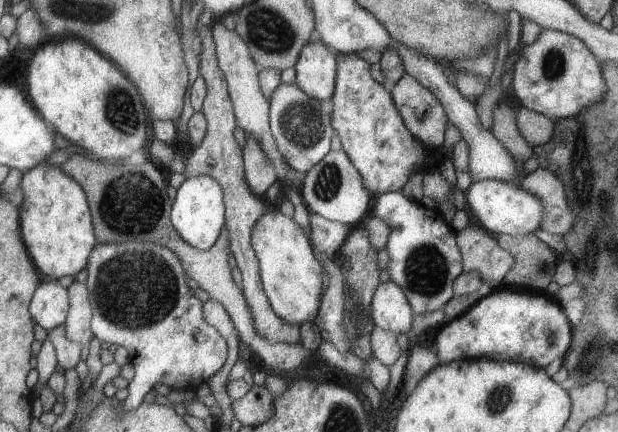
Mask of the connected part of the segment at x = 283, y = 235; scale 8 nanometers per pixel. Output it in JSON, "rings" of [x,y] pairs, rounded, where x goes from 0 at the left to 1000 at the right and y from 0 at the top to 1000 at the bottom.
{"rings":[[[437,475],[437,486],[421,498],[414,509],[408,542],[408,563],[414,583],[421,650],[443,725],[453,738],[472,752],[487,752],[494,743],[506,743],[513,727],[515,688],[518,688],[518,669],[521,669],[521,618],[518,618],[519,609],[511,604],[513,595],[505,590],[502,563],[498,563],[489,528],[472,505],[466,505],[453,495],[451,488],[442,486]]]}

